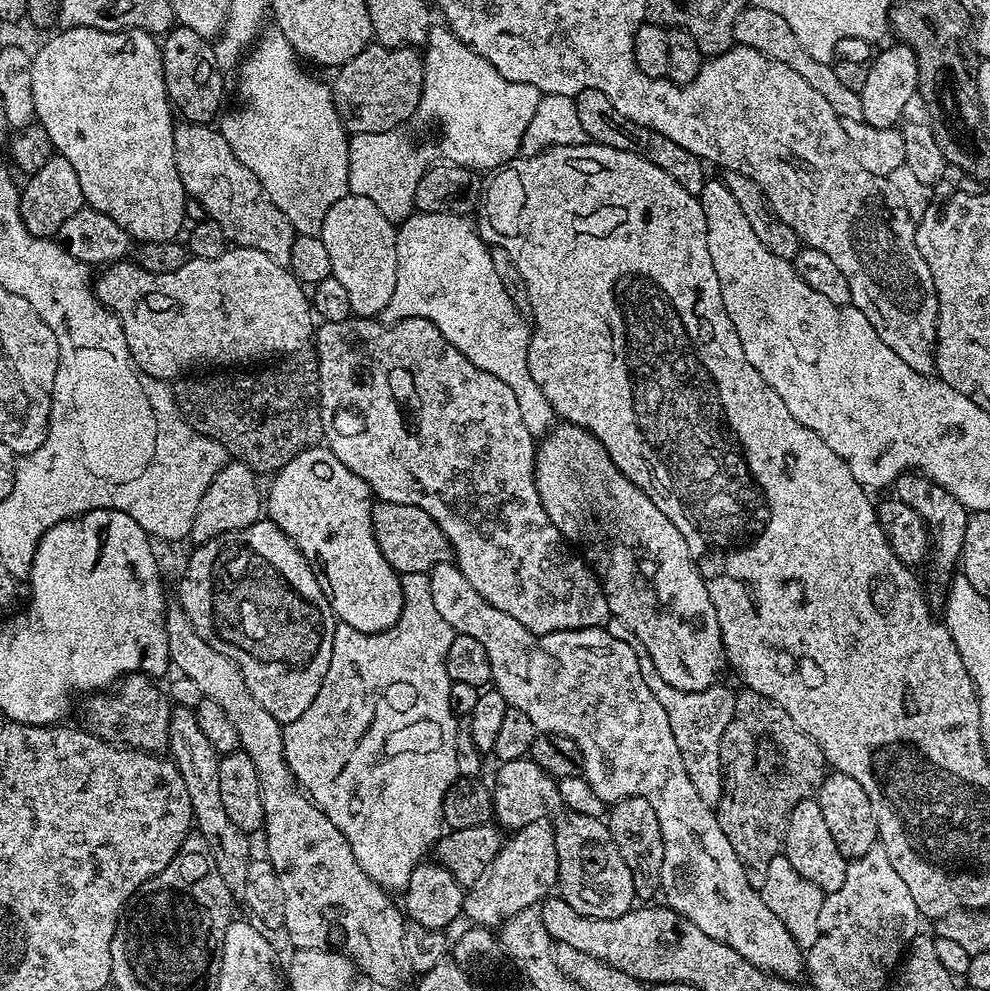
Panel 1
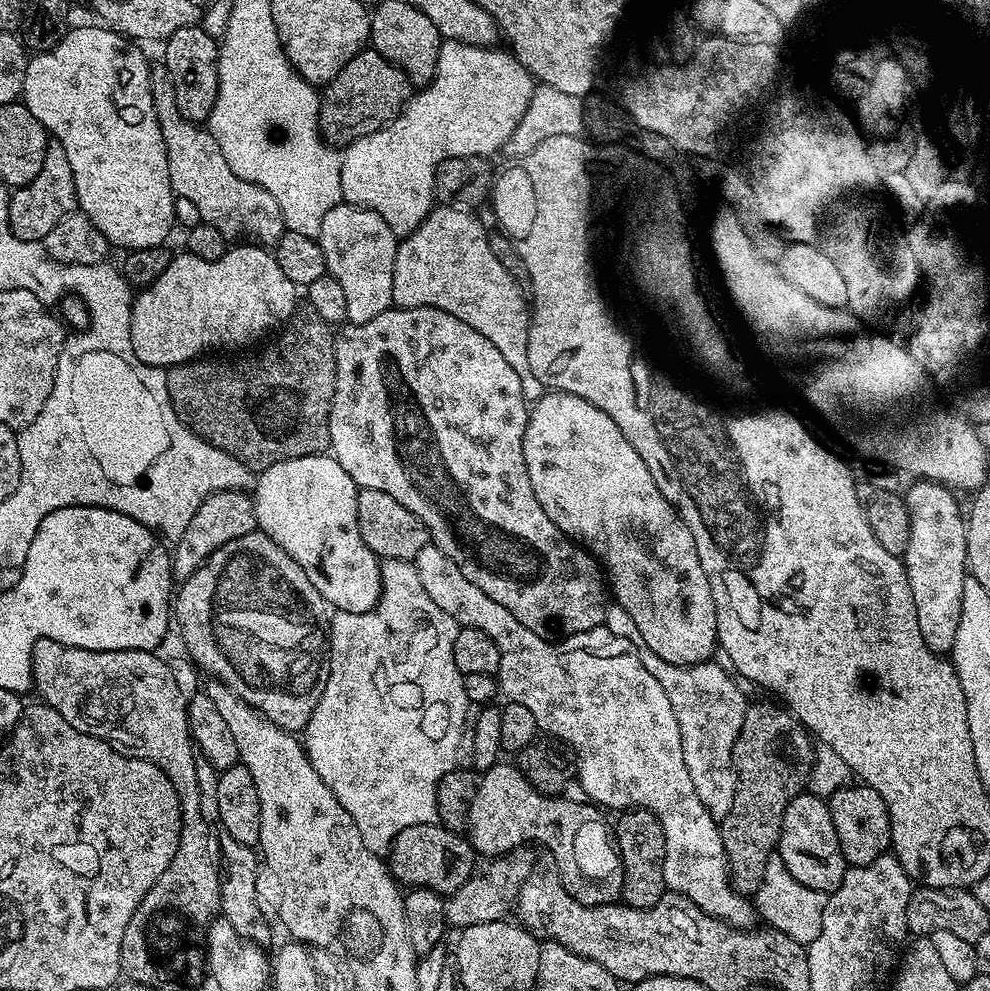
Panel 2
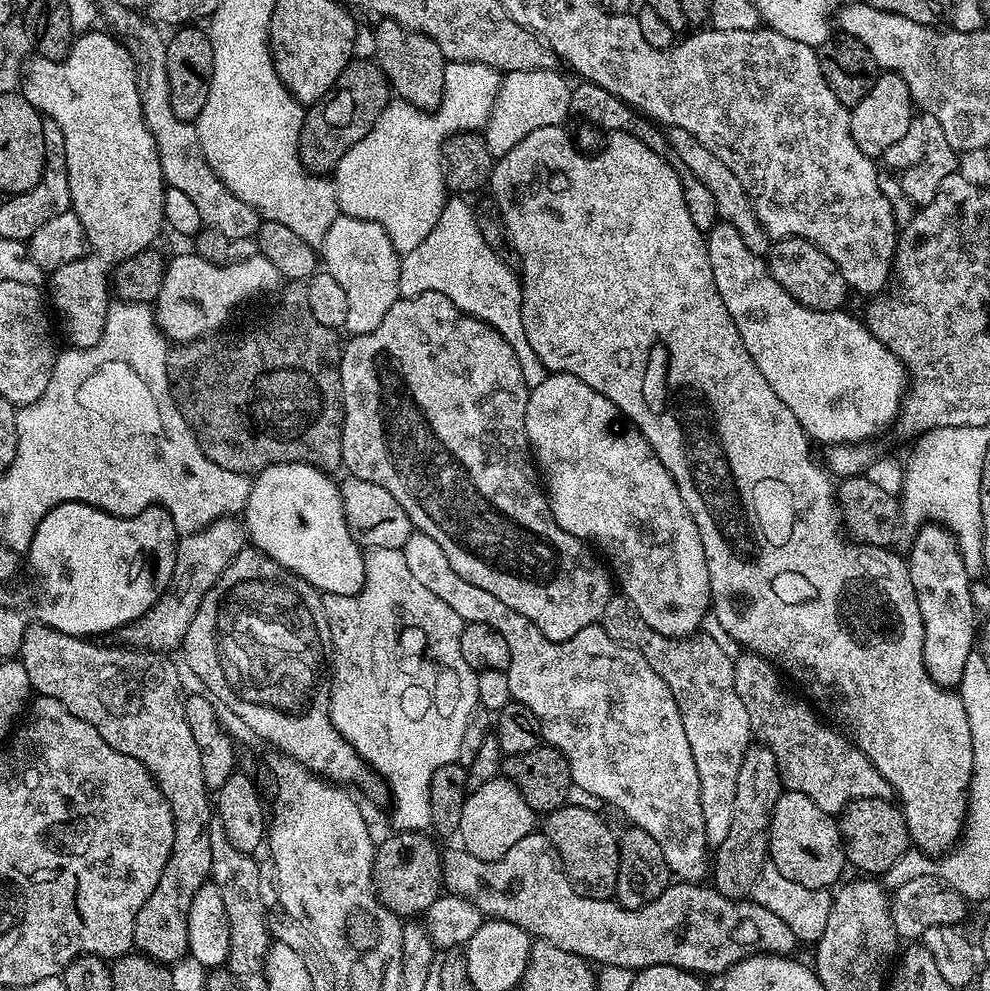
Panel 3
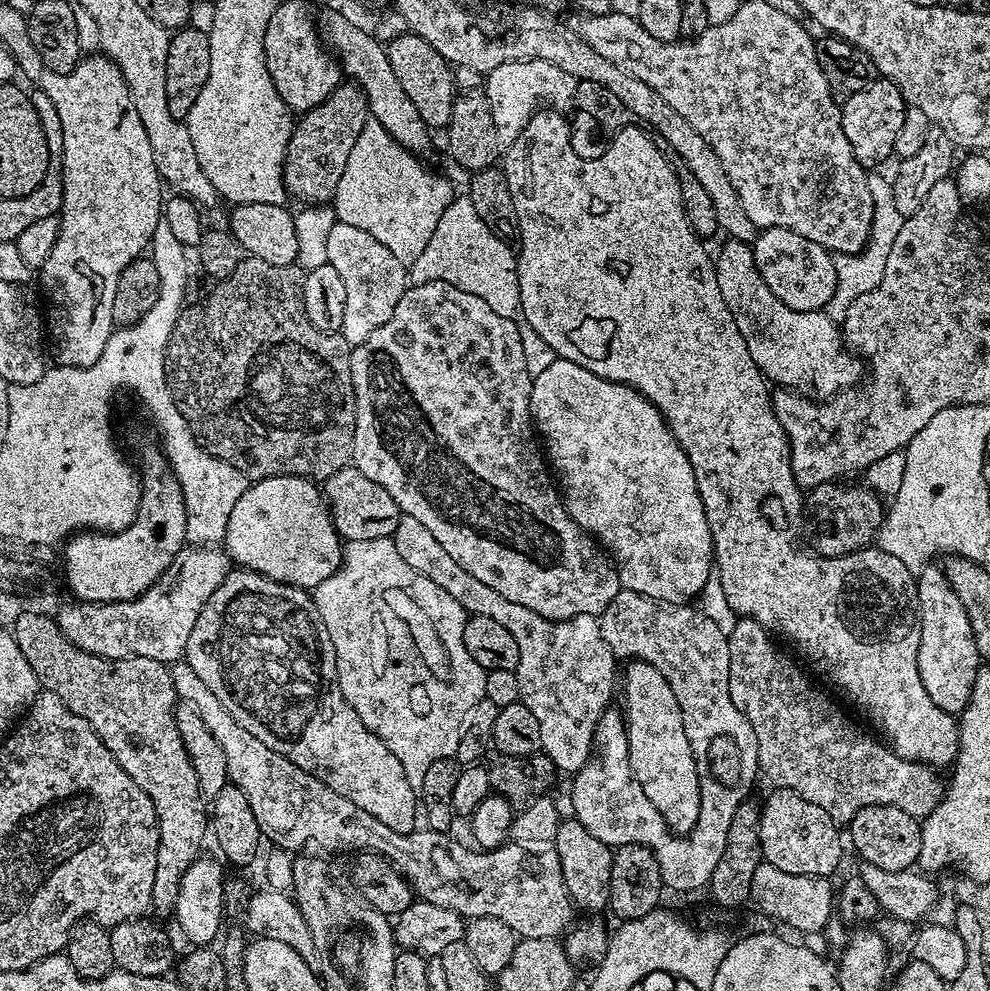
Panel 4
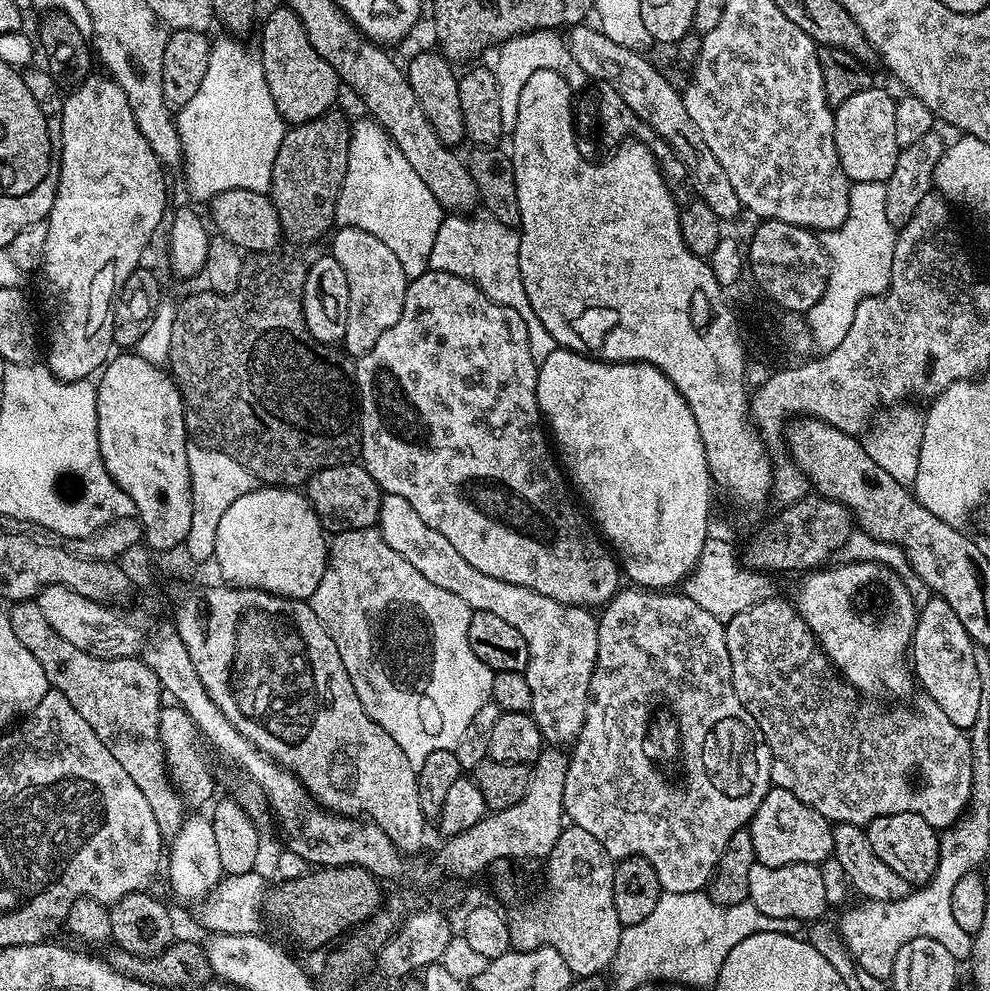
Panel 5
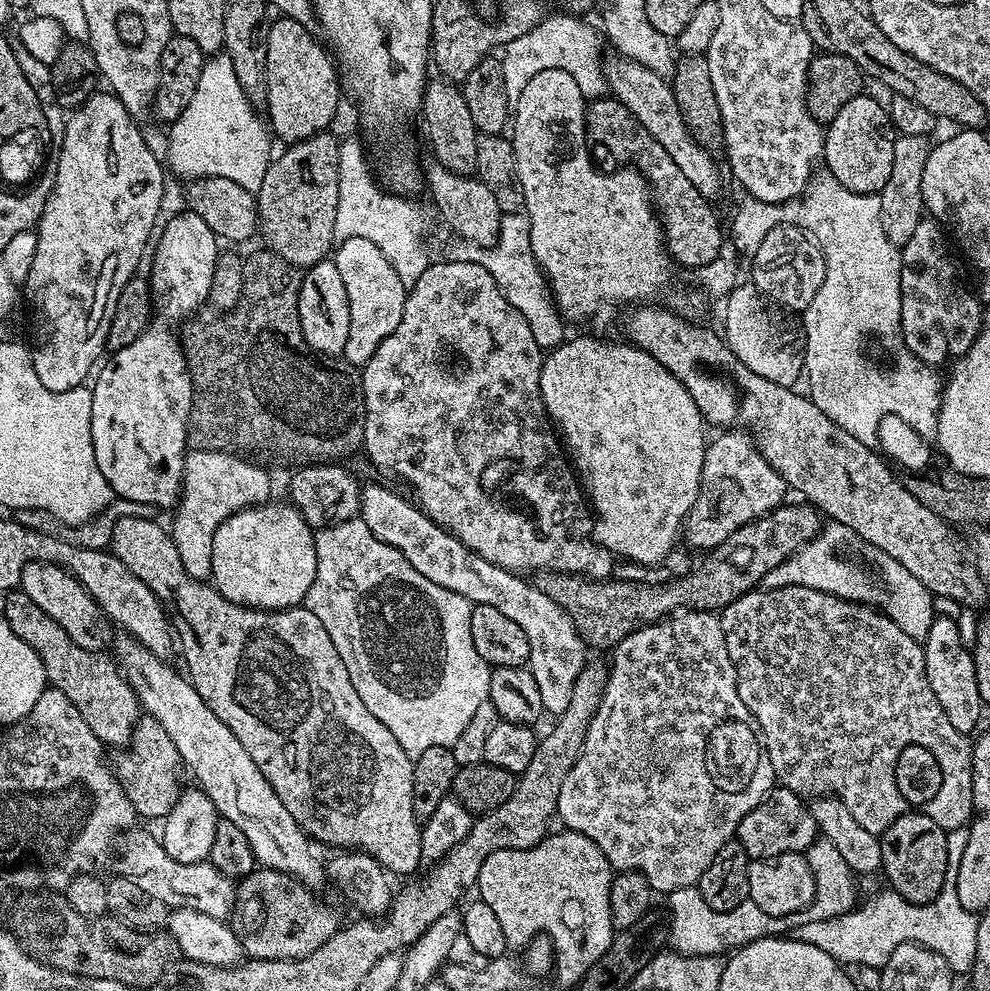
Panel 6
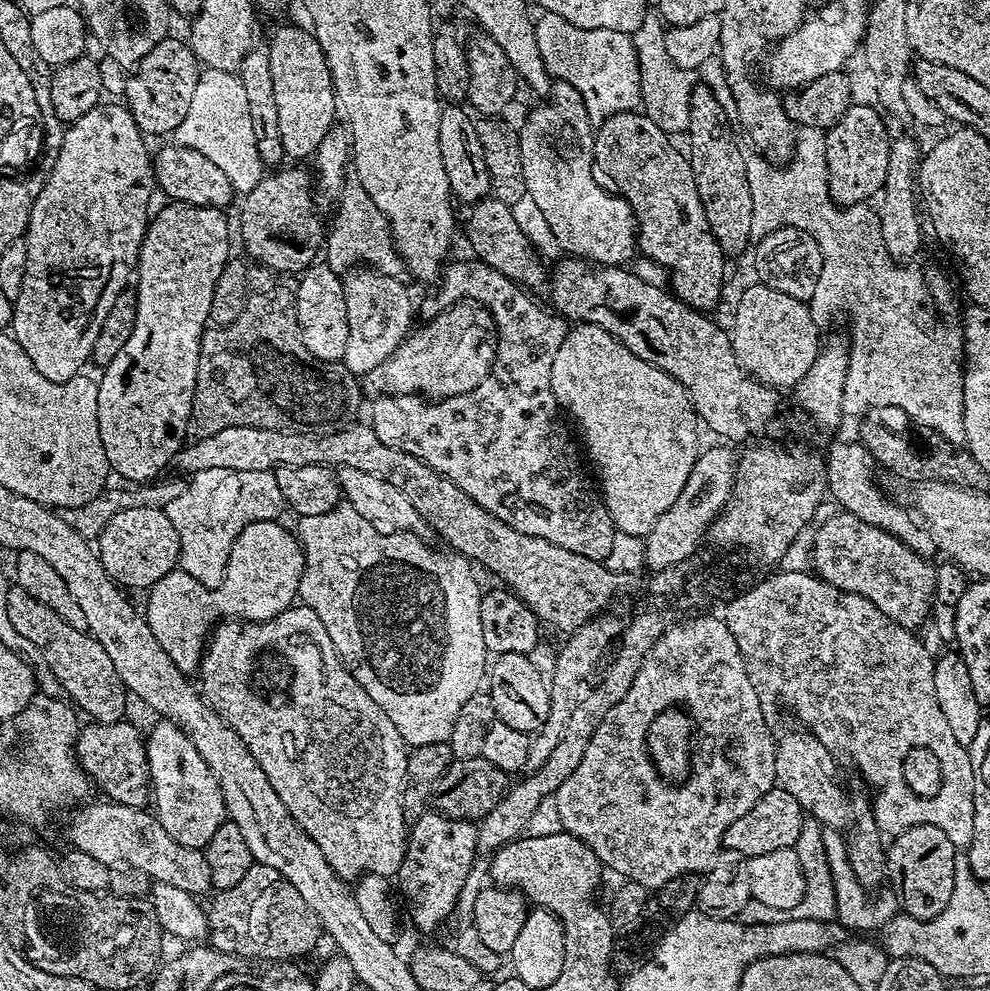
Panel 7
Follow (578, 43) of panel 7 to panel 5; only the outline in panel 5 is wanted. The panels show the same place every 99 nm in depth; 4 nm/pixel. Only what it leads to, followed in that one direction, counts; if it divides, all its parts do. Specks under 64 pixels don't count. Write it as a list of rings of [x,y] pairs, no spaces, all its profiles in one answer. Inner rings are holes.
[[[537,30],[526,32],[522,36],[513,36],[499,45],[494,63],[496,81],[498,82],[498,99],[502,109],[502,126],[505,133],[510,134],[516,129],[516,103],[522,94],[522,86],[533,76],[536,70],[552,70],[562,74],[569,89],[576,90],[580,83],[585,83],[586,77],[582,66],[570,54],[565,37],[556,30]]]

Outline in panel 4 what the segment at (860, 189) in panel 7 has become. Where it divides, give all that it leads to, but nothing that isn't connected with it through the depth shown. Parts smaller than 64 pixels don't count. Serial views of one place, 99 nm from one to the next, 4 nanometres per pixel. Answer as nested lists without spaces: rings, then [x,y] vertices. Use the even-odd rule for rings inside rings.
[[[877,78],[866,90],[858,90],[858,94],[850,94],[843,101],[840,109],[842,134],[846,134],[846,142],[850,142],[850,150],[854,150],[854,158],[872,170],[875,164],[883,162],[894,153],[894,138],[898,138],[898,130],[902,126],[902,118],[906,105],[898,86],[894,82]]]

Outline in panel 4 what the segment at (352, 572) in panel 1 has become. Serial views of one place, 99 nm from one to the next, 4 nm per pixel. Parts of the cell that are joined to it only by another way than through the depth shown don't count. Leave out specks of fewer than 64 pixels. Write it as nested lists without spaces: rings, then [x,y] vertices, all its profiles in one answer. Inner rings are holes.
[[[271,476],[249,483],[242,498],[238,498],[234,510],[230,510],[230,522],[226,522],[222,544],[233,565],[243,566],[250,572],[261,572],[269,580],[292,584],[295,588],[305,590],[326,582],[330,574],[340,569],[342,559],[342,541],[332,524],[332,516],[321,489],[303,476]]]

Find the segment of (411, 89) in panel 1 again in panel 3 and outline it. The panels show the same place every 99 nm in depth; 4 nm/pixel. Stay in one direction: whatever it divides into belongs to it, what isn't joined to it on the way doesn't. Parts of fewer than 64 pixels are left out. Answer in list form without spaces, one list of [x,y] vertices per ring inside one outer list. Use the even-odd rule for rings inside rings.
[[[354,58],[338,74],[338,82],[330,86],[326,95],[305,111],[304,125],[300,136],[300,158],[309,173],[328,174],[336,169],[338,162],[378,122],[378,114],[388,105],[390,85],[384,77],[384,71],[378,67],[375,59],[360,60]]]

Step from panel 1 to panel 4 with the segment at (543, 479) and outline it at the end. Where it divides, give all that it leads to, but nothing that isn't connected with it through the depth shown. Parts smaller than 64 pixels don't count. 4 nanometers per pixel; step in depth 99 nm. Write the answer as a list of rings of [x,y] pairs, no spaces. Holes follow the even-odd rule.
[[[557,359],[554,362],[550,362],[550,366],[547,370],[542,370],[542,374],[533,376],[532,378],[532,393],[530,394],[530,410],[532,411],[532,422],[538,433],[539,439],[542,441],[543,451],[546,453],[546,459],[550,465],[551,471],[554,473],[555,479],[558,481],[558,487],[562,493],[562,499],[566,510],[570,514],[570,518],[574,518],[574,522],[578,522],[578,526],[584,529],[589,536],[595,538],[601,545],[606,547],[606,551],[614,561],[616,565],[616,571],[620,574],[620,587],[621,589],[629,592],[637,592],[642,594],[646,598],[651,600],[660,601],[661,605],[674,605],[683,604],[687,605],[689,602],[695,601],[699,597],[700,591],[706,586],[708,580],[713,579],[714,576],[714,553],[712,551],[712,535],[710,534],[710,526],[706,522],[706,510],[704,509],[704,503],[700,497],[700,491],[698,490],[698,482],[694,478],[694,470],[690,466],[688,456],[680,448],[680,443],[674,438],[674,434],[668,428],[668,422],[664,419],[662,413],[656,409],[653,404],[650,403],[647,398],[640,393],[637,388],[631,388],[625,384],[619,384],[618,382],[610,382],[606,378],[598,378],[598,374],[594,374],[590,370],[586,370],[586,366],[578,366],[578,362],[570,362],[569,360]]]

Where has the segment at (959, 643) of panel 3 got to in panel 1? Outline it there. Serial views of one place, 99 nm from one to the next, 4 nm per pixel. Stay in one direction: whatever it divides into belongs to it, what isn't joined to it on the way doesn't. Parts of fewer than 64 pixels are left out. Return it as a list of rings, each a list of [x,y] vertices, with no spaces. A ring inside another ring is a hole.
[[[919,474],[899,476],[894,491],[895,499],[918,510],[922,522],[928,525],[932,572],[938,579],[947,581],[957,571],[962,546],[966,542],[966,522],[970,515],[968,509],[962,506],[962,502],[958,502],[958,498],[954,498],[954,494],[950,494],[950,490],[942,490],[942,486]]]

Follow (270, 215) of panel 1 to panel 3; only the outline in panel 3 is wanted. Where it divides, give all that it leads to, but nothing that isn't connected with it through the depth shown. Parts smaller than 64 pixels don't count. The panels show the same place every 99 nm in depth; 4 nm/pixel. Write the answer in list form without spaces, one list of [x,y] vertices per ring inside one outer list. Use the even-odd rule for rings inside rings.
[[[118,2],[103,5],[102,16],[108,19],[107,27],[134,58],[138,102],[142,102],[142,116],[156,143],[162,174],[167,187],[182,190],[194,201],[198,214],[202,214],[204,227],[219,230],[231,240],[251,240],[259,233],[262,217],[242,198],[238,198],[219,178],[202,154],[195,123],[180,120],[170,107],[170,78],[166,78],[166,36],[153,21],[139,11]]]

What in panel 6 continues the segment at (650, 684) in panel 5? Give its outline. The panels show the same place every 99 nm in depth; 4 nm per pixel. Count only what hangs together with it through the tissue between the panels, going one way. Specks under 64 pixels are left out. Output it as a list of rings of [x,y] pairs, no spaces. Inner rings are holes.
[[[685,610],[675,613],[665,619],[660,620],[656,624],[645,624],[643,628],[636,628],[628,636],[620,637],[612,652],[612,669],[608,672],[608,681],[603,681],[602,691],[600,693],[600,705],[595,714],[590,718],[590,726],[586,730],[586,738],[584,745],[580,748],[578,758],[574,762],[574,766],[570,770],[570,774],[566,774],[566,782],[562,782],[562,790],[558,794],[558,806],[556,807],[556,816],[561,820],[563,827],[569,832],[577,832],[586,838],[590,838],[590,842],[594,842],[594,846],[598,846],[598,850],[602,850],[602,854],[606,854],[606,858],[610,862],[610,866],[616,872],[640,872],[647,878],[652,887],[653,893],[669,894],[672,891],[680,890],[682,887],[697,887],[702,878],[702,874],[706,874],[706,866],[710,866],[710,862],[714,862],[714,854],[718,854],[718,850],[722,850],[722,846],[726,846],[728,841],[735,837],[738,826],[742,822],[742,818],[746,818],[746,814],[750,814],[750,810],[754,810],[754,806],[761,804],[772,791],[777,783],[774,774],[774,766],[770,766],[770,754],[766,750],[766,742],[762,730],[758,726],[758,722],[754,718],[754,714],[750,714],[748,707],[742,702],[742,698],[738,698],[738,686],[736,685],[736,667],[730,658],[730,650],[726,650],[726,638],[724,631],[720,625],[719,615],[711,612],[694,612]]]

